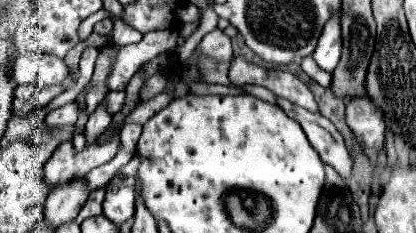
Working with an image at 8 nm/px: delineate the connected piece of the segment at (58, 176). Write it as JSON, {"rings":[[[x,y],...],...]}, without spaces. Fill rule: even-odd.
{"rings":[[[117,136],[111,142],[101,144],[101,146],[99,144],[85,146],[81,152],[77,152],[73,142],[67,140],[67,142],[59,144],[57,150],[53,152],[53,156],[47,160],[45,180],[51,186],[57,186],[57,184],[69,182],[71,178],[85,176],[95,166],[109,162],[117,154],[117,148],[119,148]]]}

